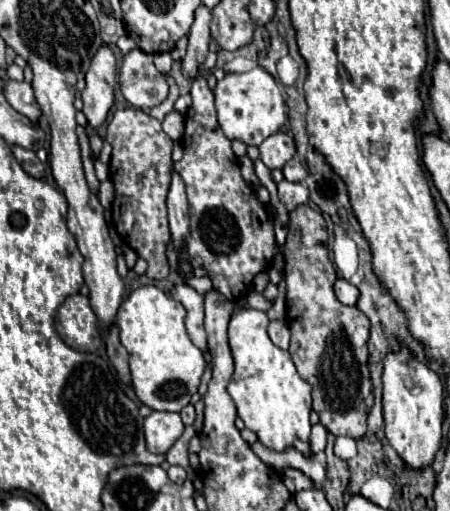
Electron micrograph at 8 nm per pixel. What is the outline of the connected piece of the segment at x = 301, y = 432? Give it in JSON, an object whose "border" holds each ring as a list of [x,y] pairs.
{"border":[[[240,309],[232,315],[228,325],[228,339],[236,363],[234,375],[228,383],[228,393],[238,405],[238,417],[258,435],[266,447],[280,451],[296,447],[310,455],[310,385],[298,375],[290,353],[276,347],[268,333],[268,317],[258,309]]]}

